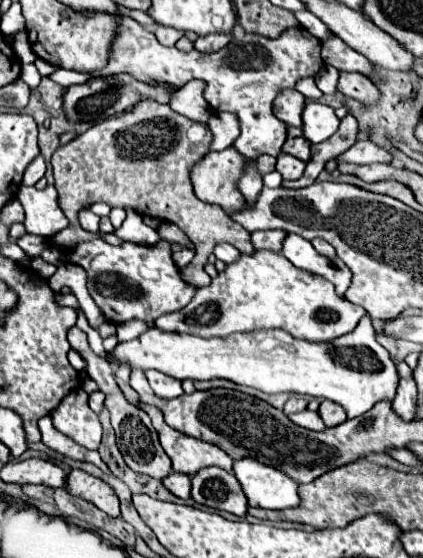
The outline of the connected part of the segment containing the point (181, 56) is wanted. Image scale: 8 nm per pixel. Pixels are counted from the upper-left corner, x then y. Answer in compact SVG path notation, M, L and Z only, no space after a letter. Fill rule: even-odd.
M123 17L123 23L119 27L117 39L113 43L111 49L111 59L107 63L107 67L103 67L101 71L95 73L65 73L61 69L53 71L49 77L59 83L61 87L69 87L75 83L85 83L89 77L93 75L117 75L117 73L131 73L133 77L137 77L139 81L145 83L169 83L171 87L183 87L187 81L191 79L203 79L207 83L205 87L205 99L207 103L215 109L215 111L231 111L239 117L241 121L241 135L239 139L233 143L233 147L243 153L247 159L255 159L261 153L269 153L269 155L279 155L281 153L281 145L285 143L287 137L287 125L279 123L279 119L273 115L273 99L283 91L283 89L295 89L295 83L303 77L315 75L317 73L317 47L321 47L321 41L317 37L313 37L307 29L297 27L297 29L287 29L283 31L279 37L269 39L269 37L261 37L261 35L237 35L233 37L233 41L223 47L217 53L199 53L199 51L177 51L177 47L165 47L157 41L157 37L153 35L153 31L149 31L147 27L143 27L141 23L137 23L131 17Z

